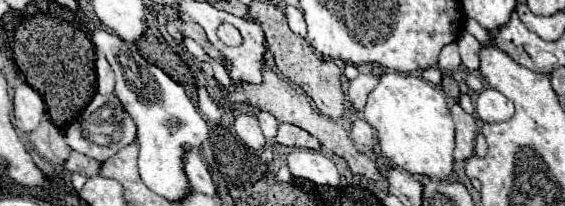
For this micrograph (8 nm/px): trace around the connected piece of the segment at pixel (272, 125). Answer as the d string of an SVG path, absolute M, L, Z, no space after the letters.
M260 111L260 113L256 115L256 119L258 119L260 127L262 127L264 137L266 137L266 139L274 139L274 137L276 137L276 131L278 131L278 121L276 121L276 117L270 115L268 111Z

